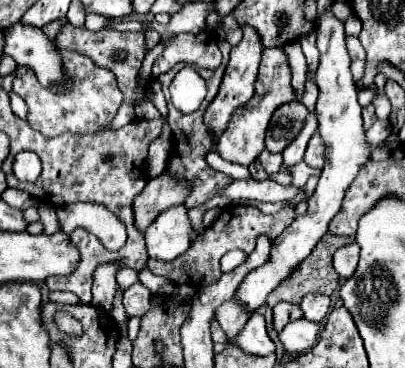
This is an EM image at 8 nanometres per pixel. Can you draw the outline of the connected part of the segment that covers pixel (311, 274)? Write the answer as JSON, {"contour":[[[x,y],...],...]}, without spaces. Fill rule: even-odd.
{"contour":[[[326,233],[310,257],[296,267],[296,271],[284,279],[276,291],[268,295],[266,305],[274,307],[280,301],[298,303],[308,293],[322,293],[332,295],[338,289],[340,275],[332,267],[332,255],[338,247],[344,247],[352,243],[354,237],[338,237],[332,233]]]}

